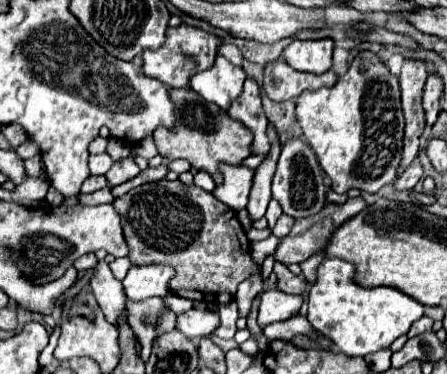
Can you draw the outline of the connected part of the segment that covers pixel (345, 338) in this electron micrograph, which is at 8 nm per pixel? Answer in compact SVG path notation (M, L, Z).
M324 258L318 266L316 282L310 288L308 298L308 322L330 338L338 350L346 356L368 356L388 348L398 336L406 334L418 318L424 314L424 306L392 288L362 288L354 280L354 264L340 258Z

